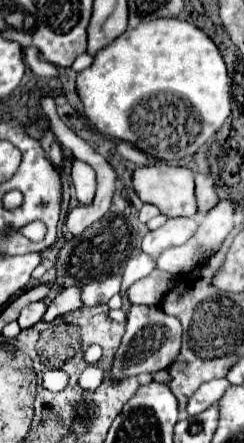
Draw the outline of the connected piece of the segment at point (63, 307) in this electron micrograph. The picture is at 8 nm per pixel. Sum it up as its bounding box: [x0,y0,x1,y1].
[42,286,82,322]

